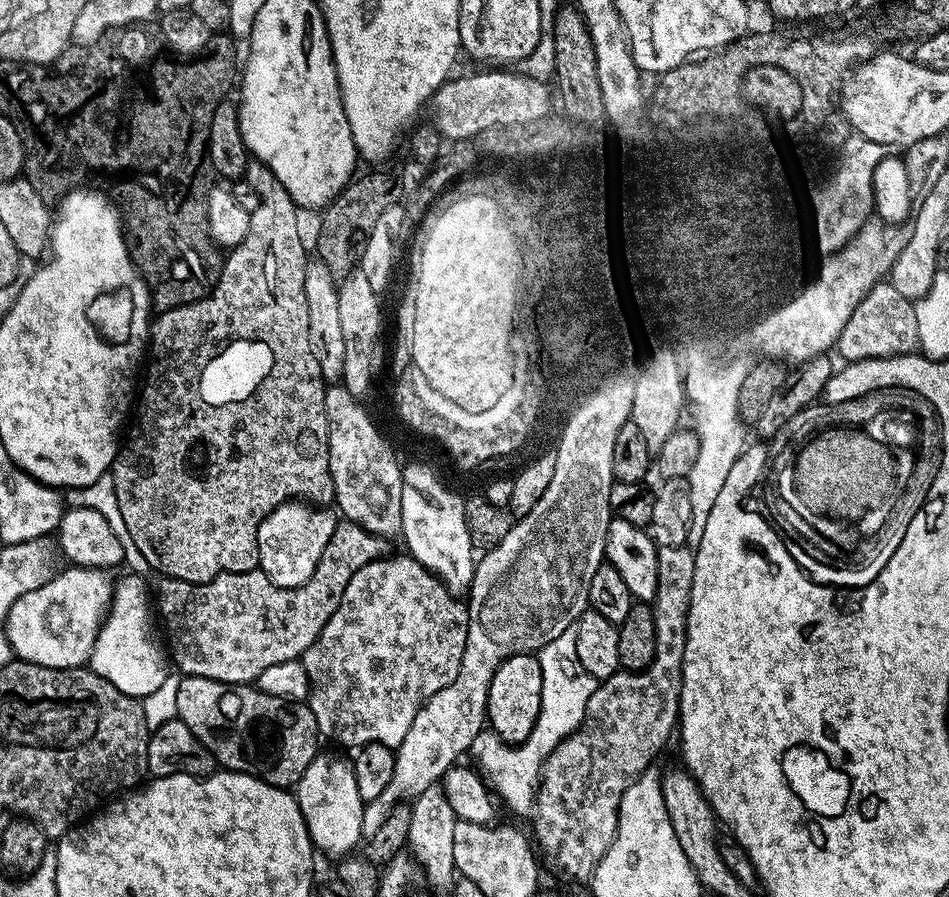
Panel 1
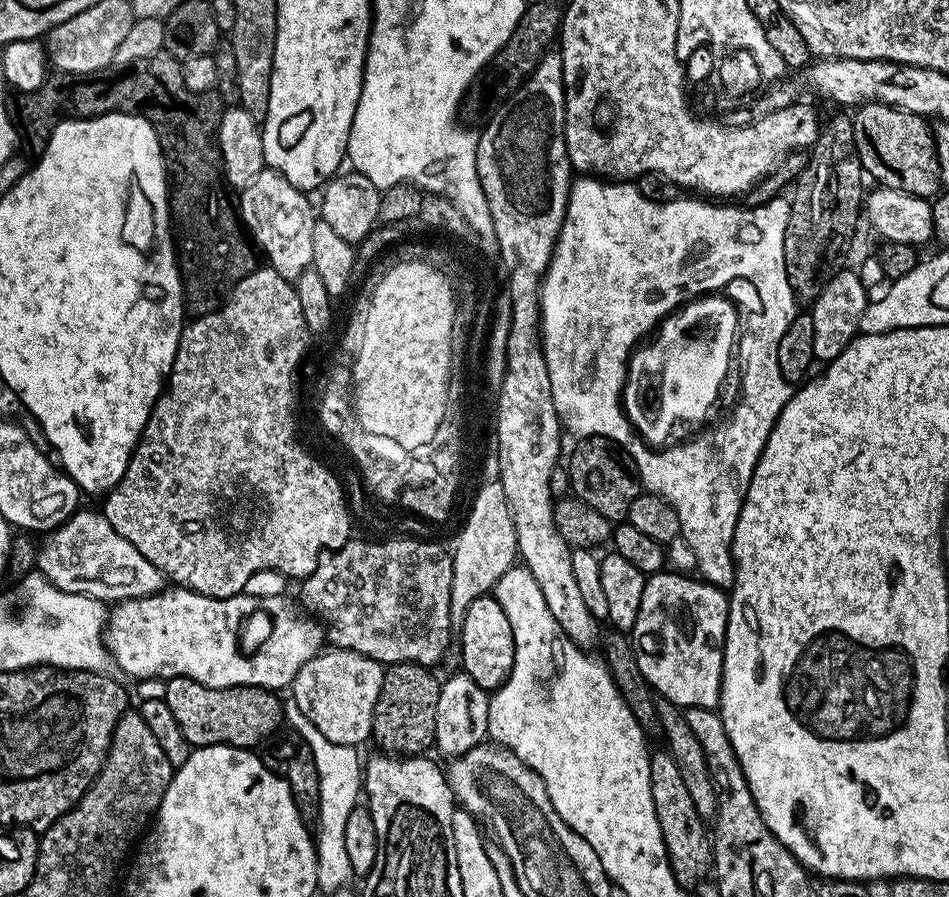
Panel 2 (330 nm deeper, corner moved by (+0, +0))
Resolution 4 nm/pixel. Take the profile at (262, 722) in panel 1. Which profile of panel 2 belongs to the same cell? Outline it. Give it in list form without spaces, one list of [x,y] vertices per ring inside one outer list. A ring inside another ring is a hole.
[[[175,676],[166,683],[163,699],[170,706],[170,714],[178,721],[178,730],[197,748],[205,748],[211,744],[228,744],[231,748],[255,749],[273,735],[282,724],[282,700],[275,691],[254,686],[234,686],[233,688],[211,688],[202,686],[197,680],[185,676]]]

